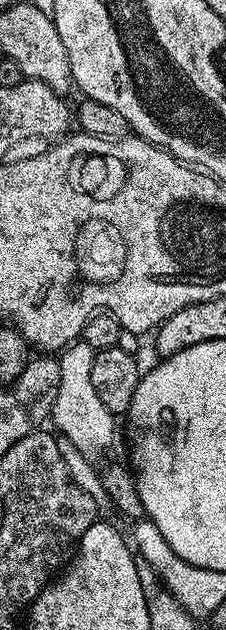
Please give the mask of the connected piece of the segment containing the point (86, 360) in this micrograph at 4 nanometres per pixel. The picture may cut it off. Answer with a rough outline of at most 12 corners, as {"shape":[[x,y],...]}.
{"shape":[[82,340],[59,358],[56,431],[94,464],[116,420],[93,387],[96,351]]}

